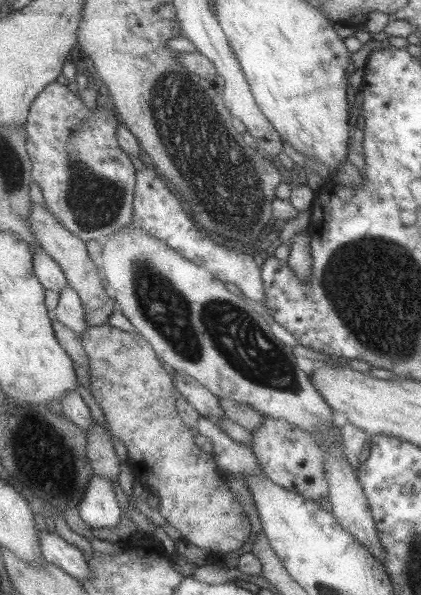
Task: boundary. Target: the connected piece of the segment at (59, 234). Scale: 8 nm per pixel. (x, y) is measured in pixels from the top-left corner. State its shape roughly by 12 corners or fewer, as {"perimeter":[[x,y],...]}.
{"perimeter":[[35,202],[35,241],[77,292],[87,326],[117,309],[86,242]]}

